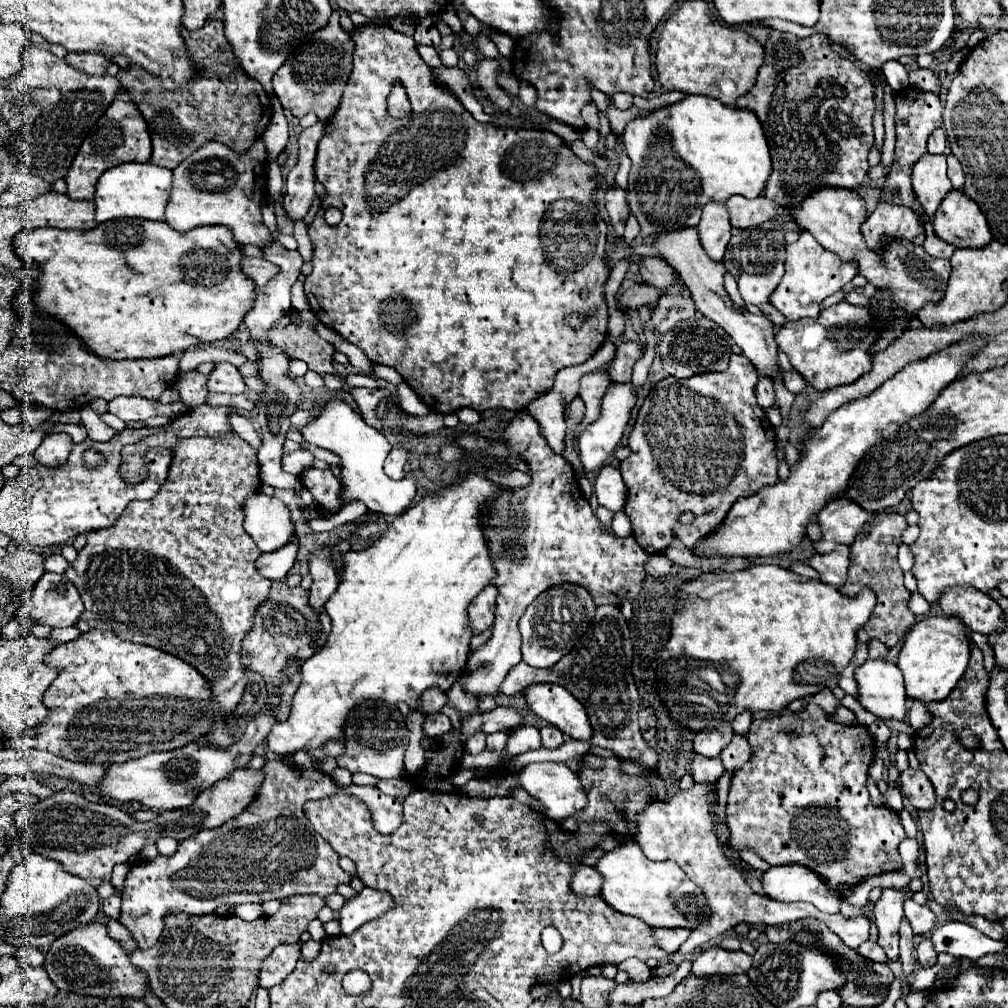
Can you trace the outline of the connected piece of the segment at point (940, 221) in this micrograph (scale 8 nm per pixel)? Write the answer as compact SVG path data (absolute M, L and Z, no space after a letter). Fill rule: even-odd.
M952 190L932 216L934 232L958 248L982 248L992 240L988 222L976 202L962 190Z

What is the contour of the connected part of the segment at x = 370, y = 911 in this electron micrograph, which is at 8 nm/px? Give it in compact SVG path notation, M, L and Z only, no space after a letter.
M366 886L358 896L346 900L346 904L342 906L338 914L342 934L352 934L362 924L380 918L392 908L394 908L394 898L390 896L390 892L382 892Z

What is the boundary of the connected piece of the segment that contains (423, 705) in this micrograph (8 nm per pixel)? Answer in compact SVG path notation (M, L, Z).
M436 688L424 690L422 693L422 702L418 704L418 710L424 710L424 714L436 714L440 712L440 708L448 702L444 692L438 692Z

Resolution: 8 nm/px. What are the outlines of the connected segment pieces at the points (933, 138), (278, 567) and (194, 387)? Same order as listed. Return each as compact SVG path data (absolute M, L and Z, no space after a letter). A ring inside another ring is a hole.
M940 126L928 138L928 152L944 154L946 152L946 130Z
M294 540L292 544L270 552L270 554L260 554L260 558L256 560L256 568L258 572L268 578L268 580L282 580L286 578L286 574L290 572L290 568L294 566L296 560L296 550L298 550L298 542Z
M188 372L188 374L178 376L178 380L174 382L174 388L180 392L180 402L184 406L198 408L200 404L206 402L206 396L208 396L206 378L208 376L198 374L198 372Z

